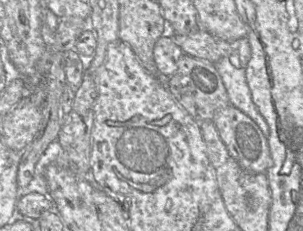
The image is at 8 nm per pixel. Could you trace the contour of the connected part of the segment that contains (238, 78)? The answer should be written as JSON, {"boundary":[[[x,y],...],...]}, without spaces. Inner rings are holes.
{"boundary":[[[247,38],[233,42],[218,40],[221,58],[214,63],[226,88],[230,105],[249,116],[268,138],[269,127],[253,103],[246,80],[246,67],[251,58],[251,47]]]}

